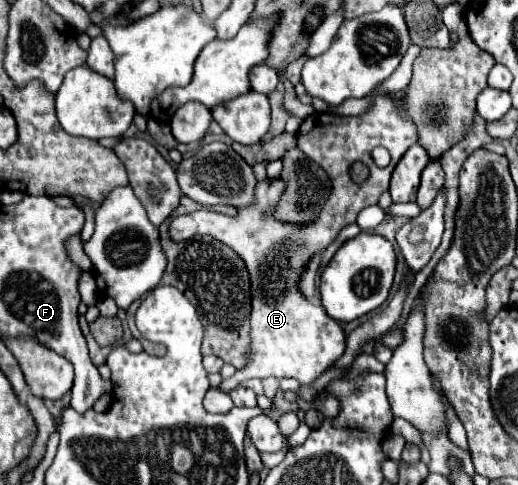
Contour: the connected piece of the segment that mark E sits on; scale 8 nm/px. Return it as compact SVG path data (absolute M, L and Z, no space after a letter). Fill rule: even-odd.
M389 92L379 94L371 108L361 116L335 116L313 114L305 118L297 135L298 147L311 162L321 166L331 178L331 196L319 220L309 226L285 226L273 218L273 208L283 190L281 180L265 180L257 184L257 202L249 210L239 210L235 218L223 216L213 210L199 210L187 216L179 216L171 222L171 238L175 242L187 240L195 234L209 234L237 250L249 266L253 282L253 310L251 310L251 360L235 376L221 382L219 390L229 392L247 378L295 378L301 386L311 386L319 374L329 370L343 354L347 336L341 324L325 314L321 306L311 304L297 292L297 282L309 254L325 250L337 236L337 232L353 224L357 214L379 202L379 196L389 190L389 178L399 158L417 144L417 126L405 114L405 106ZM375 146L391 150L391 164L387 168L375 166L371 152ZM363 162L369 168L365 182L357 184L351 178L351 166Z

